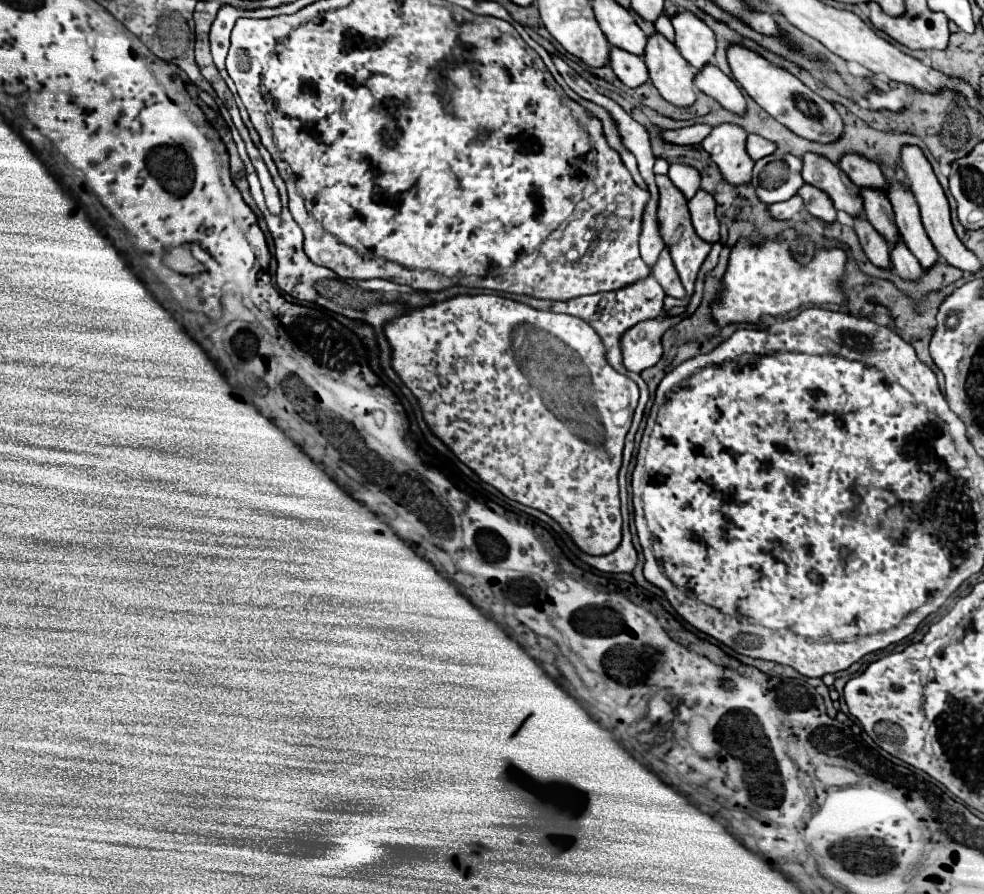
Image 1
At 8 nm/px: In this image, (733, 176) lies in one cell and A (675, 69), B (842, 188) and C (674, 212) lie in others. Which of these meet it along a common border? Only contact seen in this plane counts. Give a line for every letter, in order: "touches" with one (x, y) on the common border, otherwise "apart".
A: apart
B: apart
C: apart

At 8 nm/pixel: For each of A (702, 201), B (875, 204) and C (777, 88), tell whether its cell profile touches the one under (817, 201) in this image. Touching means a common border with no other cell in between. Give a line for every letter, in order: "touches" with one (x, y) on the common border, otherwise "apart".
A: apart
B: apart
C: apart

